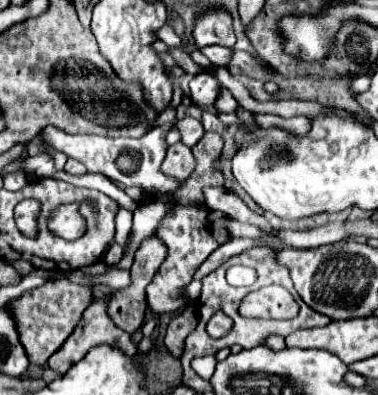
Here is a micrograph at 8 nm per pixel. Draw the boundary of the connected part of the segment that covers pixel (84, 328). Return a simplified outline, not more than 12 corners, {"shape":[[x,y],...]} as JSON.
{"shape":[[106,297],[94,301],[66,343],[48,359],[58,375],[92,347],[118,347],[132,357],[130,335],[110,327]]}

